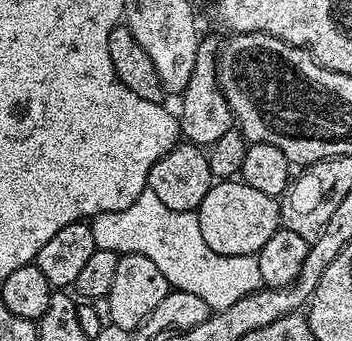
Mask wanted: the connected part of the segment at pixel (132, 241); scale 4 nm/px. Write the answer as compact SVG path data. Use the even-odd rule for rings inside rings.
M145 188L138 196L138 200L130 204L130 208L97 214L91 219L90 225L94 232L94 244L98 250L109 250L118 256L137 254L154 260L154 264L158 264L158 272L166 276L172 290L192 292L194 296L206 302L209 311L215 312L230 308L232 304L238 304L238 300L261 289L262 271L258 268L256 255L222 256L214 252L208 247L206 240L202 240L202 228L198 224L198 216L195 212L174 212L166 208L166 204L162 204L162 200L158 200L158 196L154 196L154 192L150 189Z

